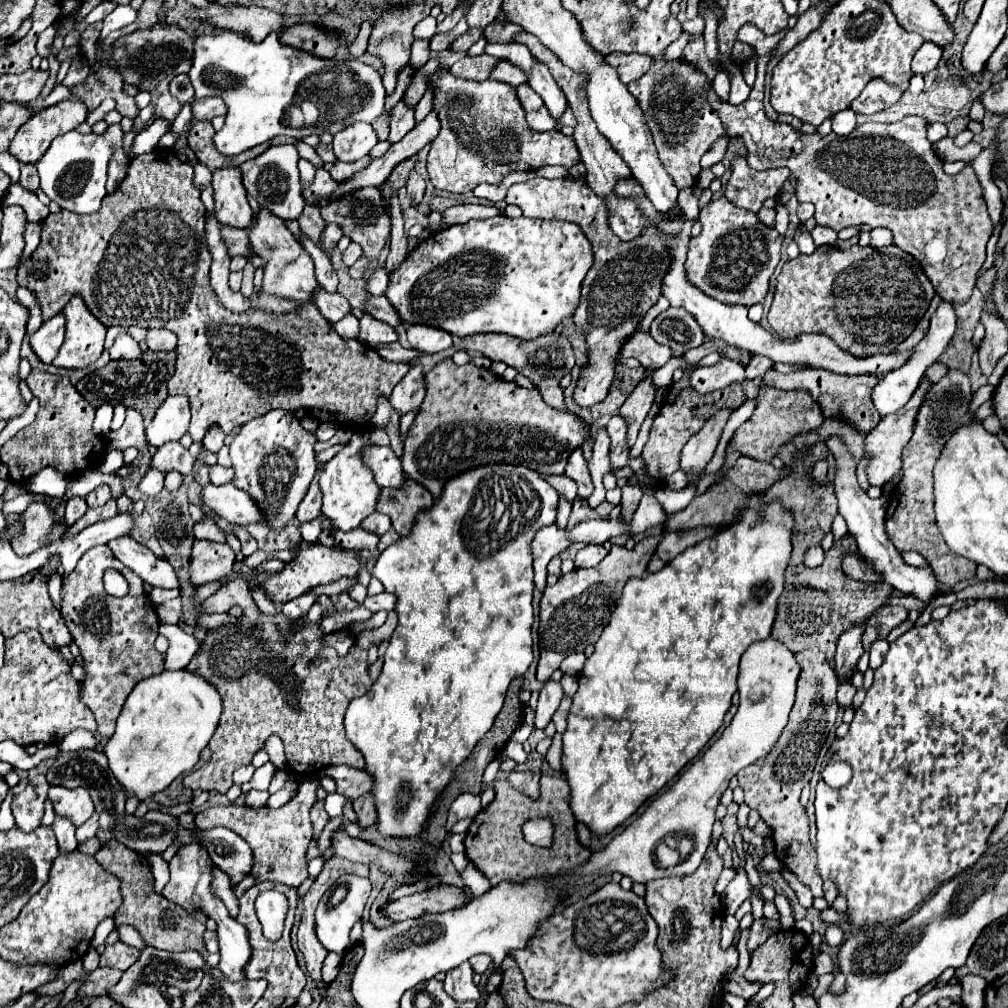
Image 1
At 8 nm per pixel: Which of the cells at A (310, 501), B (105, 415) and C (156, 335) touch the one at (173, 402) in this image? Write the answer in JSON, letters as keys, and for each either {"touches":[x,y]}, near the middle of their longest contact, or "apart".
{"A":"apart","B":"apart","C":"apart"}

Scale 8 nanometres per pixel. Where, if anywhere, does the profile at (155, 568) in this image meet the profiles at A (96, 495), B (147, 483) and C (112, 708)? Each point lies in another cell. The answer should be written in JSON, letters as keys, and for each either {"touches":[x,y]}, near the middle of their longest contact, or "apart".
{"A":"apart","B":"apart","C":{"touches":[124,564]}}

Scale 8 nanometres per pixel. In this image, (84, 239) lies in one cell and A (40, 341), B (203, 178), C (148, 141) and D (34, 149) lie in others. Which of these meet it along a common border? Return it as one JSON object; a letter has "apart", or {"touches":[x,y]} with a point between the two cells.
{"A":{"touches":[52,316]},"B":{"touches":[193,181]},"C":{"touches":[144,153]},"D":"apart"}

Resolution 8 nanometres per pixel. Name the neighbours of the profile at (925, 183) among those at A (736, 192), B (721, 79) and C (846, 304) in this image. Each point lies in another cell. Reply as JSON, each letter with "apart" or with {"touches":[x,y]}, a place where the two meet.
{"A":{"touches":[767,168]},"B":{"touches":[716,93]},"C":{"touches":[918,262]}}

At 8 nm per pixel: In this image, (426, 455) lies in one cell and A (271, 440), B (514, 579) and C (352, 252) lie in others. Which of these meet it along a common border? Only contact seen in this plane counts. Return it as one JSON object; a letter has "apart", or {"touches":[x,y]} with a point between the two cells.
{"A":"apart","B":{"touches":[484,465]},"C":"apart"}

